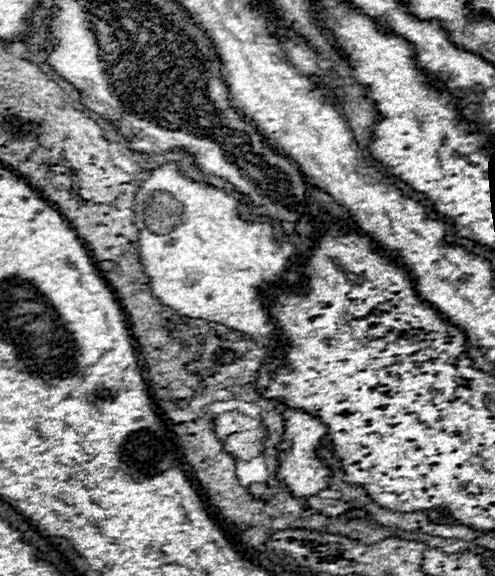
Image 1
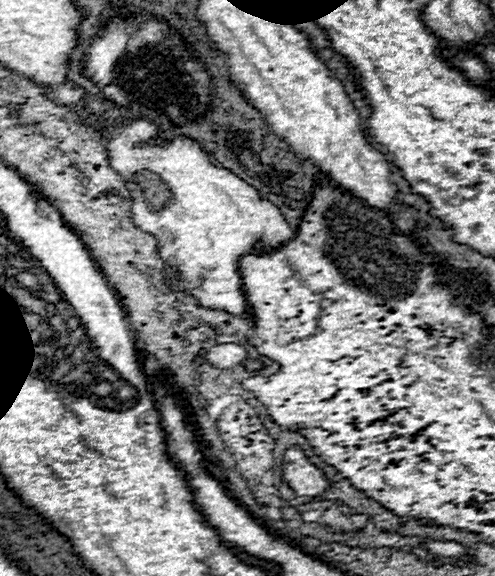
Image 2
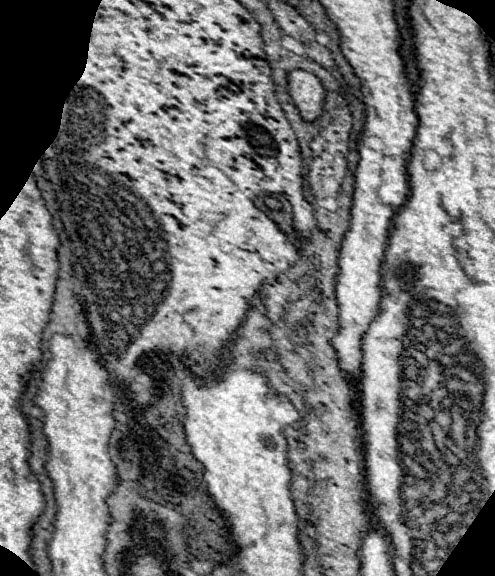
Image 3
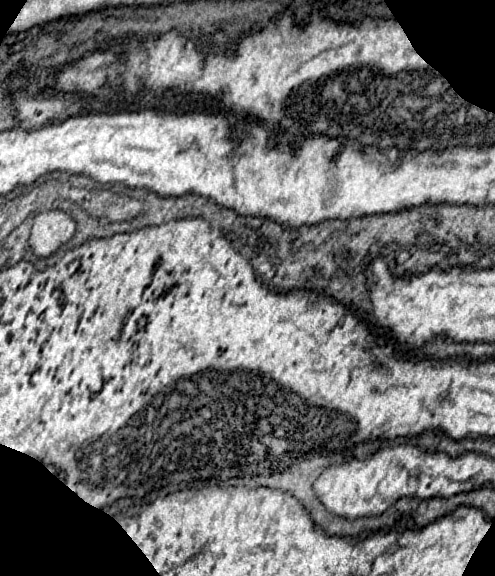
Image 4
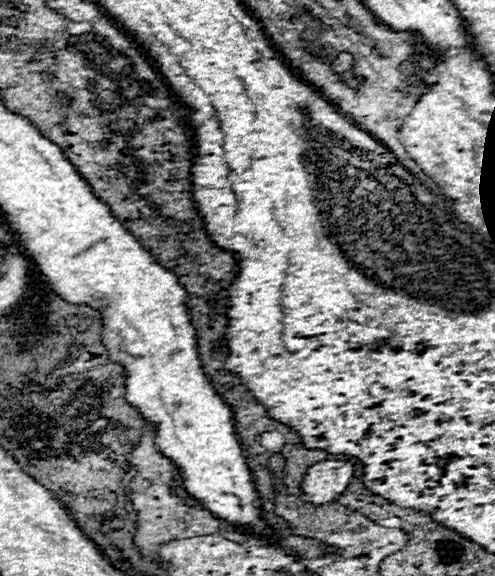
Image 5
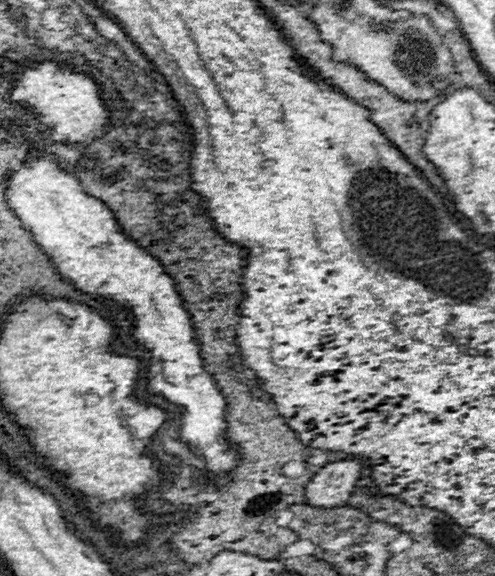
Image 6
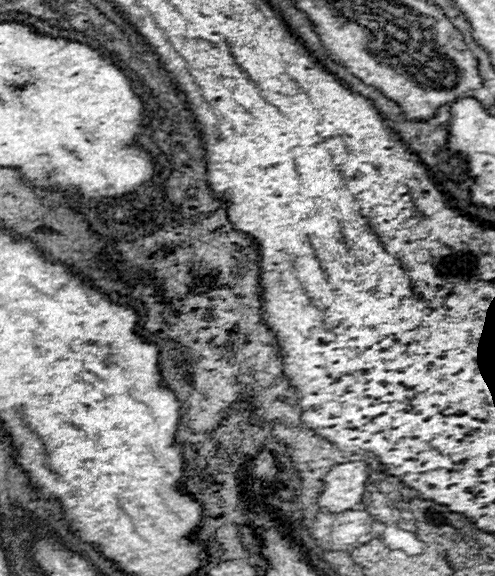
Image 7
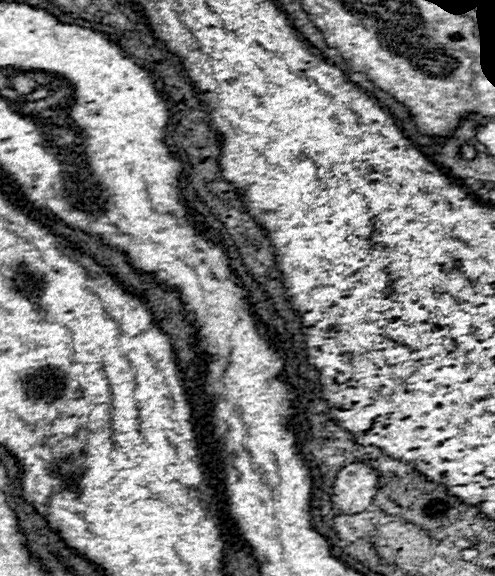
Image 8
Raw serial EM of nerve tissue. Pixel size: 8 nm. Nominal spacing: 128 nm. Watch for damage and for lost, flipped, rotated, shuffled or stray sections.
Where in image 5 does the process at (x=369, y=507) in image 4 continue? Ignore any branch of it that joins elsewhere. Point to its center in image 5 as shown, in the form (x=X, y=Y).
(x=343, y=64)

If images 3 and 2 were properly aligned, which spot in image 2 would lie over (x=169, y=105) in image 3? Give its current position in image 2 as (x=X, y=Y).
(x=416, y=394)

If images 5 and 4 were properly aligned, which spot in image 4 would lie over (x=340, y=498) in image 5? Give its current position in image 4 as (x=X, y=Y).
(x=23, y=239)

